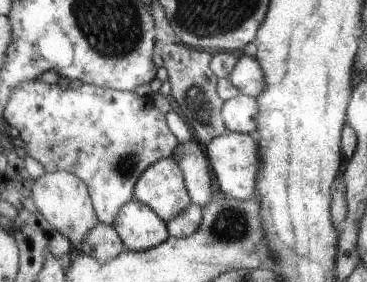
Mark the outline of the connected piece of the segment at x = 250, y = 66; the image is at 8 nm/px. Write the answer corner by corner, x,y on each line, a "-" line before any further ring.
245,54
241,55
237,66
235,66
228,78
240,93
253,98
257,98
265,88
263,68
259,66
259,62
255,57

